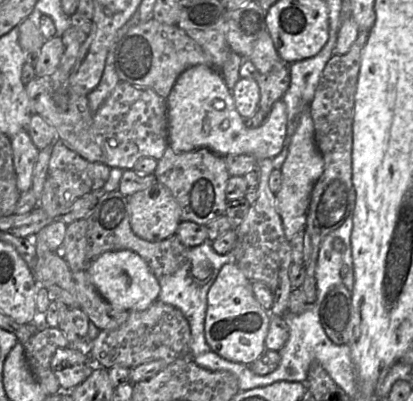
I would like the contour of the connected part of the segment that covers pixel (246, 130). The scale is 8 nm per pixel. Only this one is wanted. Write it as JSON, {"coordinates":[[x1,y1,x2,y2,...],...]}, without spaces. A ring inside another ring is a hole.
{"coordinates":[[201,64,186,69,178,77,166,102,168,142,175,152,209,149,224,157,247,154,261,160,273,159,283,149,287,131,287,113,283,100,273,104,259,127,249,128,237,111,231,90,220,70,213,66]]}

